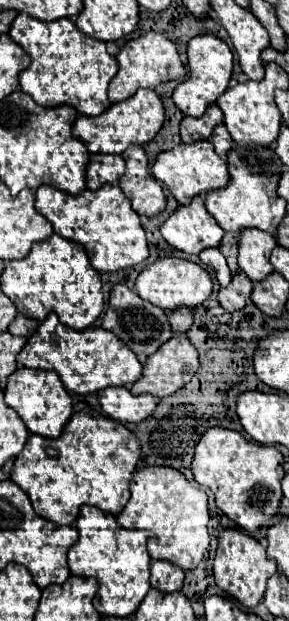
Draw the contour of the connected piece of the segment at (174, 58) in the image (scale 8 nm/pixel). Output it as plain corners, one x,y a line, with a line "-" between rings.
146,33
146,35
138,37
138,39
128,41
120,49
120,53
116,55
116,59
120,63
120,71
116,73
116,77
112,79
110,89
108,89
108,97
110,97
112,103
120,103
120,101
132,97
140,87
154,89
160,83
182,79
186,75
184,65
182,65
180,57
178,57
176,45
168,37
164,37
160,33

